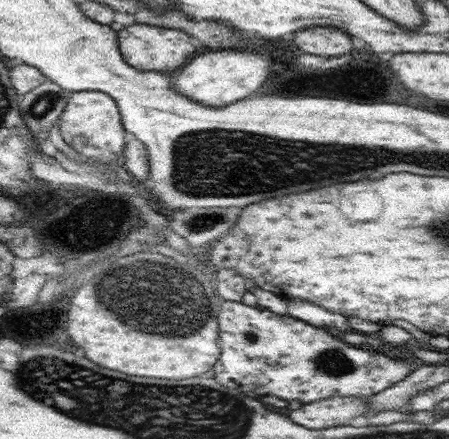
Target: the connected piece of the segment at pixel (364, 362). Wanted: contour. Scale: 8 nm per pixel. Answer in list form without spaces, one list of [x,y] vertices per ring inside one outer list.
[[[223,300],[218,315],[220,358],[213,366],[214,378],[218,384],[252,398],[271,394],[282,400],[300,400],[304,405],[316,400],[334,396],[370,398],[389,386],[404,380],[417,365],[412,360],[391,354],[389,349],[372,350],[346,344],[340,335],[328,329],[310,326],[293,316],[278,316],[275,312],[260,306],[248,306],[242,301]]]

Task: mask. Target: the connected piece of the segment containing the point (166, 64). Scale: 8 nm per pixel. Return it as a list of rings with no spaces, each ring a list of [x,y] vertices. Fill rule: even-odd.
[[[132,24],[118,32],[120,38],[120,52],[124,60],[134,66],[136,70],[156,70],[156,72],[168,72],[176,70],[178,66],[184,66],[194,56],[196,48],[190,44],[190,36],[182,30],[170,30],[160,26],[148,26],[148,24]]]

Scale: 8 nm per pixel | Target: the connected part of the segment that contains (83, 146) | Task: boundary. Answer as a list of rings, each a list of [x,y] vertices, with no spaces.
[[[96,90],[70,93],[70,98],[59,118],[59,129],[63,142],[77,153],[96,162],[110,163],[125,152],[126,130],[116,101],[109,95]]]

